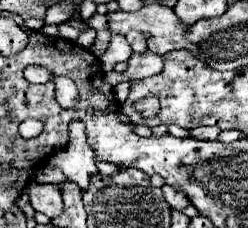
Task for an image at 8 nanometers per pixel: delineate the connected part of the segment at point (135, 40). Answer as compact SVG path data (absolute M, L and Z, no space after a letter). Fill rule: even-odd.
M128 32L128 34L126 34L126 40L128 40L128 44L132 46L132 52L136 52L136 54L144 54L144 52L148 50L146 38L144 38L142 32Z

